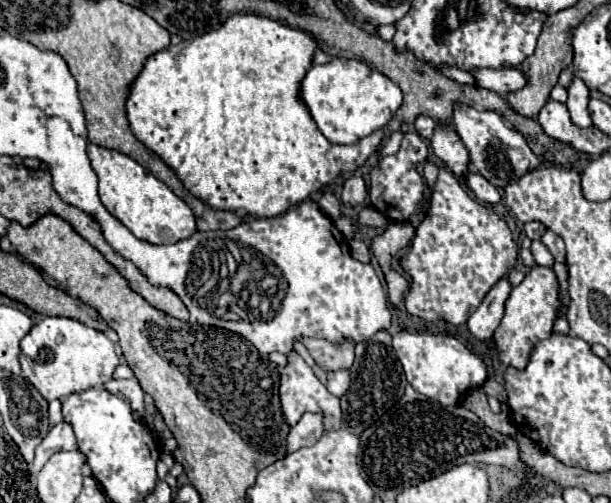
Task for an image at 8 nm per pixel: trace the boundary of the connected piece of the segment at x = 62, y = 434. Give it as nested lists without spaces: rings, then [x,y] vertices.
[[[61,422],[61,424],[53,426],[49,430],[49,434],[43,438],[43,442],[37,446],[35,458],[27,468],[27,476],[33,480],[37,476],[37,472],[43,468],[43,464],[49,460],[49,456],[55,454],[55,452],[63,452],[63,450],[67,450],[67,452],[77,450],[73,430],[71,430],[71,426],[67,422]]]

